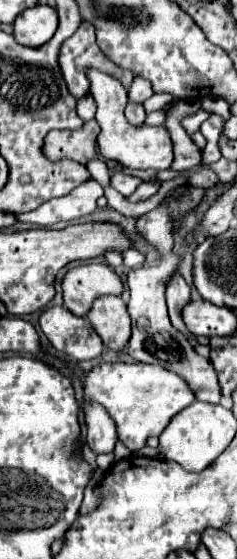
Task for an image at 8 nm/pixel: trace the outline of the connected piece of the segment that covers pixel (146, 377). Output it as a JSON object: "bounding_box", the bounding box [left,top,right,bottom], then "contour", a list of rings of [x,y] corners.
{"bounding_box":[79,363,195,451],"contour":[[[101,363],[91,371],[83,373],[79,381],[83,385],[83,401],[99,403],[107,409],[107,413],[115,421],[119,441],[129,451],[145,447],[149,437],[159,437],[165,431],[167,423],[173,419],[173,415],[177,415],[195,401],[191,389],[179,375],[155,365]]]}

